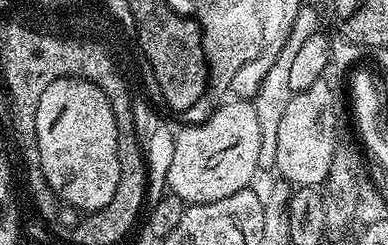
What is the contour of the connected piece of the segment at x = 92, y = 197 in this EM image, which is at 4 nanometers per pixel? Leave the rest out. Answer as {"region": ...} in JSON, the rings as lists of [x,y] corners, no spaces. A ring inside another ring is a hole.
{"region":[[[62,77],[49,83],[49,87],[41,91],[41,103],[37,103],[36,137],[45,178],[60,202],[68,201],[73,208],[83,209],[82,211],[94,211],[105,207],[105,203],[113,199],[113,191],[117,191],[120,175],[119,132],[115,112],[101,87],[83,77]]]}

